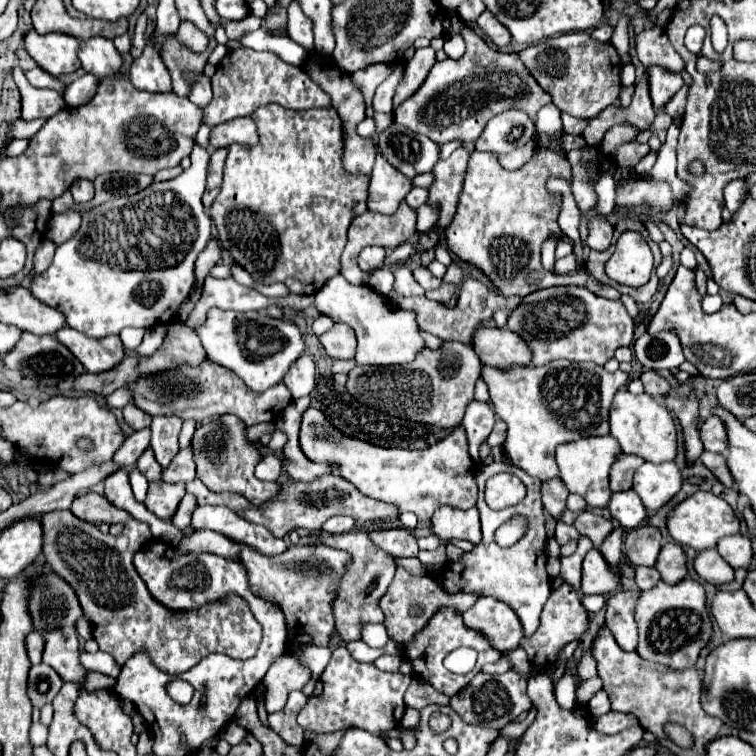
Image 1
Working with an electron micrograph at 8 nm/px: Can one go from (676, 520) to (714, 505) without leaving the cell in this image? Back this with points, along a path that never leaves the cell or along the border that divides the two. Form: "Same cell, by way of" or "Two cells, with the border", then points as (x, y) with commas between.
Same cell, by way of (684, 520), (695, 512)

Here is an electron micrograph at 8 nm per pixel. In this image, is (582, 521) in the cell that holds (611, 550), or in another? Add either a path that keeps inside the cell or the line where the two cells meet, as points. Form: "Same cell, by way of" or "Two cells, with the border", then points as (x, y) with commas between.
Two cells, with the border (599, 549), (599, 547), (604, 543), (604, 540), (610, 535), (610, 532), (612, 532), (612, 530), (615, 528), (616, 524)

